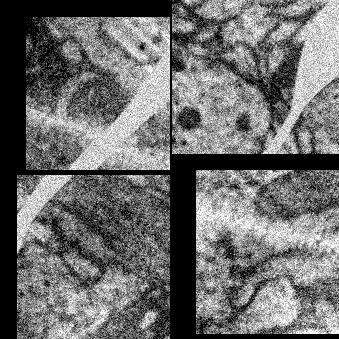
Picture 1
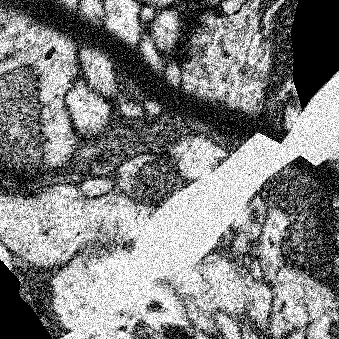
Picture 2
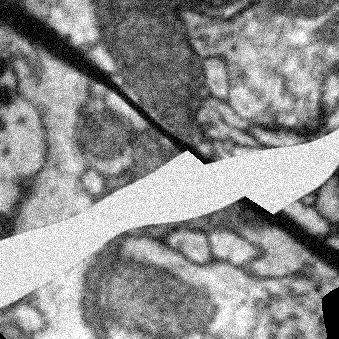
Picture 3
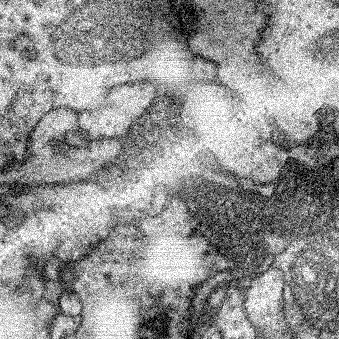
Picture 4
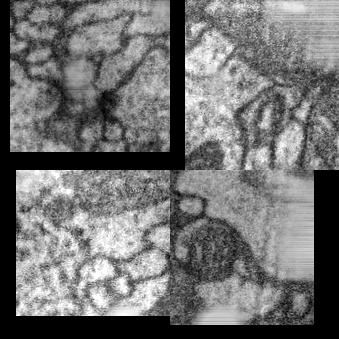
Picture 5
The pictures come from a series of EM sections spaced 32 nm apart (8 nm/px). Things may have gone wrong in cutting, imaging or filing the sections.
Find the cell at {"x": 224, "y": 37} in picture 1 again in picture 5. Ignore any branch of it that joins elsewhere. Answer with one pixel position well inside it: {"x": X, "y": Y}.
{"x": 98, "y": 38}

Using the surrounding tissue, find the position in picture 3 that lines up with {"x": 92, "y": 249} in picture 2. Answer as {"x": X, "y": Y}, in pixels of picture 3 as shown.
{"x": 45, "y": 179}

